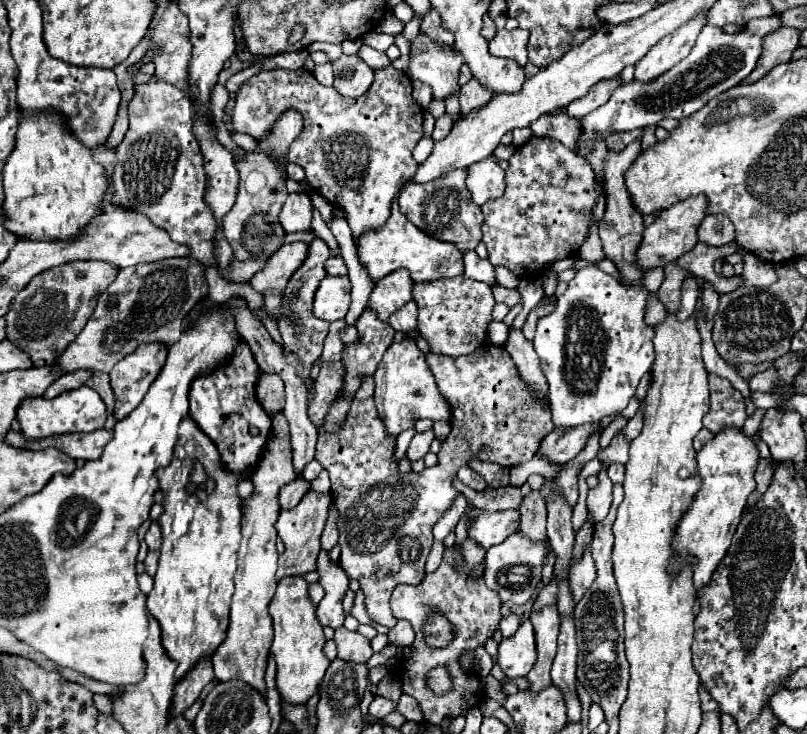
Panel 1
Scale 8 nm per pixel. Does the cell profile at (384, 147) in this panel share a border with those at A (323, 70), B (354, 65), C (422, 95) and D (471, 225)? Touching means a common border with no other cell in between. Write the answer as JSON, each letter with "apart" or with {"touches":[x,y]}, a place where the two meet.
{"A":{"touches":[319,81]},"B":{"touches":[355,97]},"C":{"touches":[414,99]},"D":{"touches":[399,186]}}

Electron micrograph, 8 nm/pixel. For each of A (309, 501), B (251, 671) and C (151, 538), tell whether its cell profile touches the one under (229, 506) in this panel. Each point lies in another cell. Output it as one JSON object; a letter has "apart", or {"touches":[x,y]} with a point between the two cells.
{"A":"apart","B":{"touches":[232,579]},"C":{"touches":[160,534]}}

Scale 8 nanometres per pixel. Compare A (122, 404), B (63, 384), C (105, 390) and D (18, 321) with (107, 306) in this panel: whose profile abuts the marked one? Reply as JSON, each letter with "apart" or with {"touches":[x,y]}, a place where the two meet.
{"A":{"touches":[135,348]},"B":{"touches":[77,370]},"C":{"touches":[101,371]},"D":{"touches":[71,340]}}

